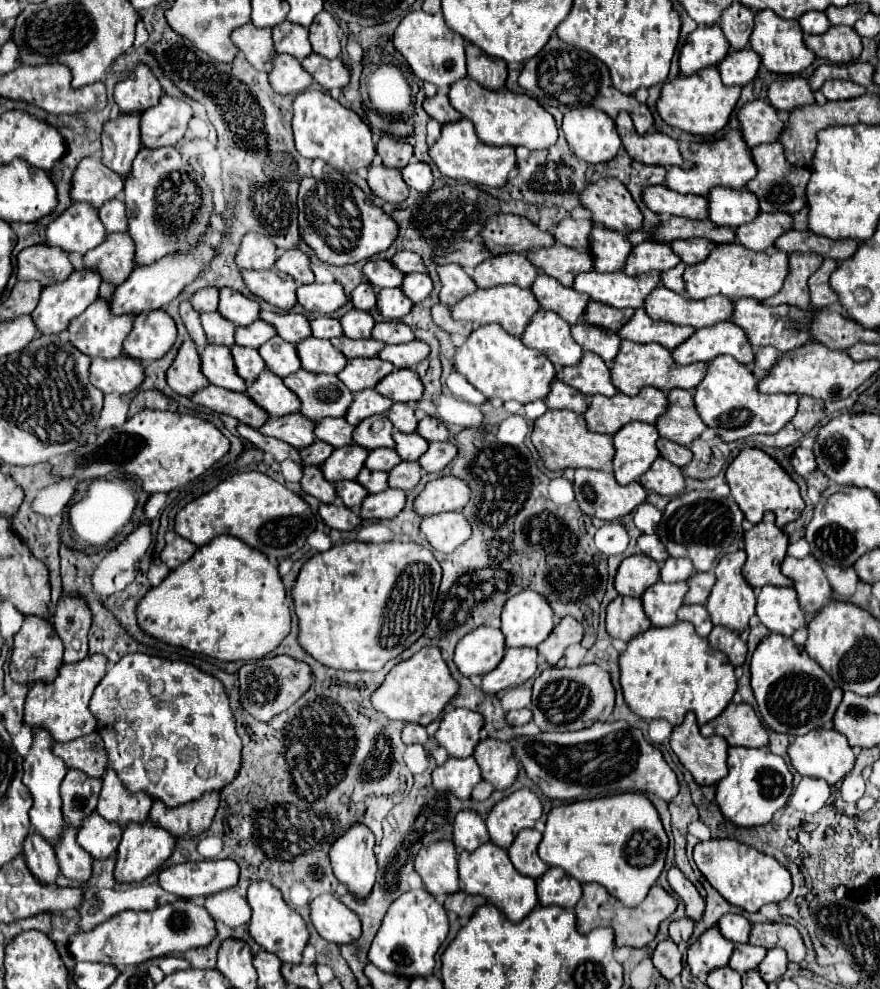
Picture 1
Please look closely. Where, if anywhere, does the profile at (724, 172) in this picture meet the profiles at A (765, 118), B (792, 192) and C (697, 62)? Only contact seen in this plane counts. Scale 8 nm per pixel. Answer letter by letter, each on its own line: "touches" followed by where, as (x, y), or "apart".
A: touches (743, 139)
B: touches (755, 167)
C: apart

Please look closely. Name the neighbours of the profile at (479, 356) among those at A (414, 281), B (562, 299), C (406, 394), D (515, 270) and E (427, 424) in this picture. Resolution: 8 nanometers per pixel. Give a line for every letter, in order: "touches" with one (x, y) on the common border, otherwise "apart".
A: apart
B: apart
C: apart
D: apart
E: apart

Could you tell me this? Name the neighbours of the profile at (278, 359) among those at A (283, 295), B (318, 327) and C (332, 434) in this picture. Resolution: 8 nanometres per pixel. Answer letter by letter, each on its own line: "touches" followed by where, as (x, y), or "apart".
A: apart
B: apart
C: apart

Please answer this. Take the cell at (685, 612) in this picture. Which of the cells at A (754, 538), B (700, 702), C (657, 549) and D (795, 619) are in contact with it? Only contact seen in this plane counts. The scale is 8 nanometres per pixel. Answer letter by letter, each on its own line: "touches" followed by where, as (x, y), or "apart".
A: apart
B: touches (693, 627)
C: apart
D: apart

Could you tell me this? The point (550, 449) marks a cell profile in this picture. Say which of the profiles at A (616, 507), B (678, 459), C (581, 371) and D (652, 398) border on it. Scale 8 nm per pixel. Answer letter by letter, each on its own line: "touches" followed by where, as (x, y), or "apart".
A: touches (591, 468)
B: apart
C: apart
D: touches (593, 431)

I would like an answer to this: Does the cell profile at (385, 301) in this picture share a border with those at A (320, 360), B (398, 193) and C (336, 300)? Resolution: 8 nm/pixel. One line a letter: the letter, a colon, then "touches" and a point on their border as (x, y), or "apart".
A: apart
B: apart
C: apart

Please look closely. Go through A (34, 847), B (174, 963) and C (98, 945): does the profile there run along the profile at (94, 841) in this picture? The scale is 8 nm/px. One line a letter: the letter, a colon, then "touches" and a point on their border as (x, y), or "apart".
A: apart
B: apart
C: apart

